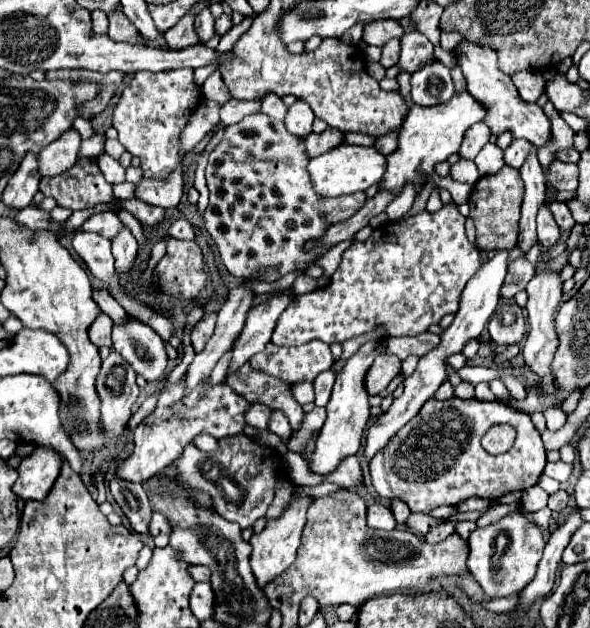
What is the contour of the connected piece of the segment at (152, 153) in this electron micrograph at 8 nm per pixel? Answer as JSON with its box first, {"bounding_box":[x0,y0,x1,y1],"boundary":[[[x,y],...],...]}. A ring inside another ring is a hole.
{"bounding_box":[114,67,202,179],"boundary":[[[188,67],[158,73],[140,71],[130,79],[114,109],[114,127],[118,131],[118,141],[126,151],[140,157],[144,177],[168,179],[180,165],[180,135],[188,125],[190,115],[198,109],[200,99],[202,95],[194,81],[194,69]]]}

